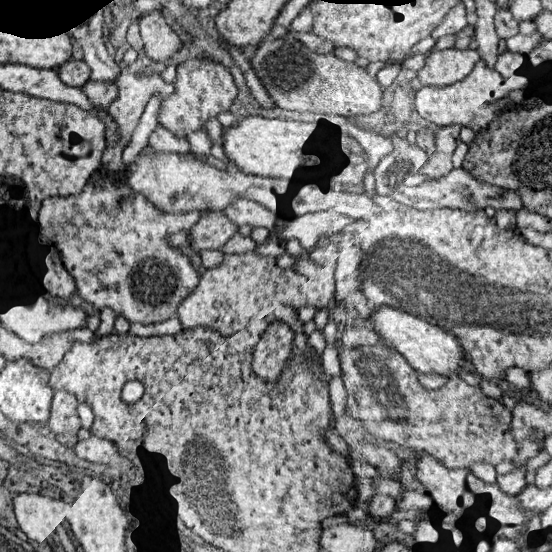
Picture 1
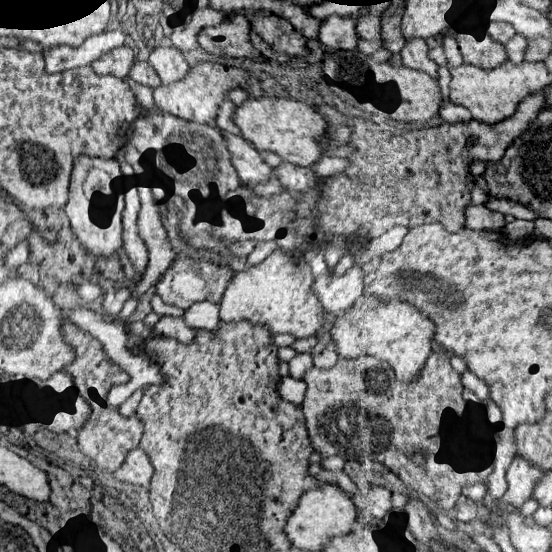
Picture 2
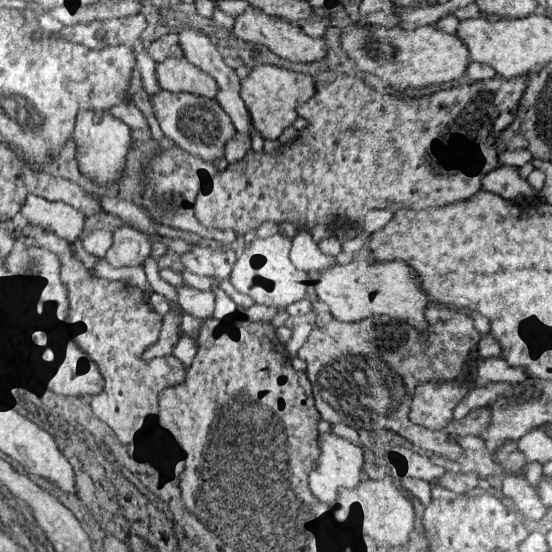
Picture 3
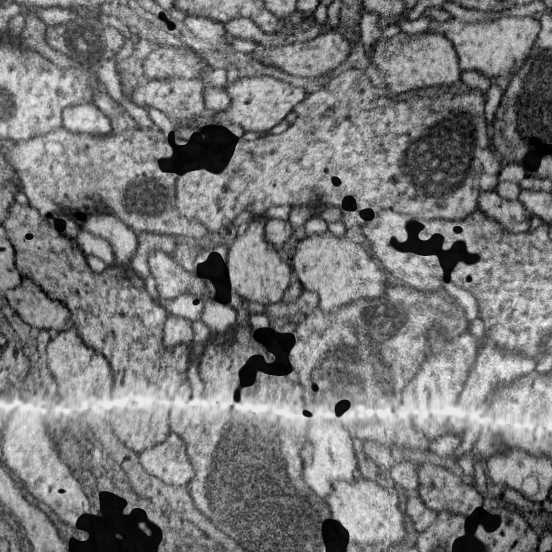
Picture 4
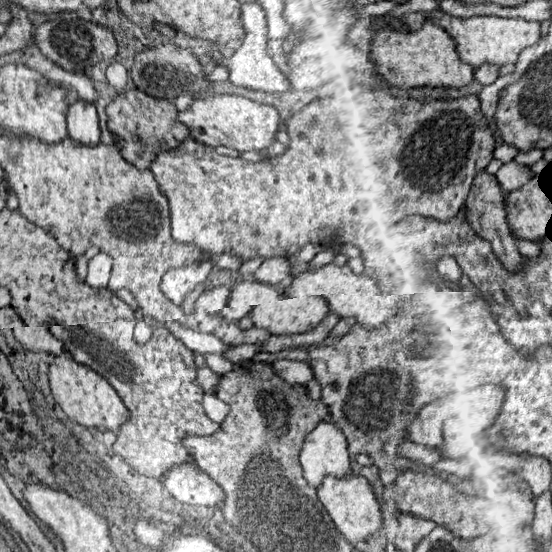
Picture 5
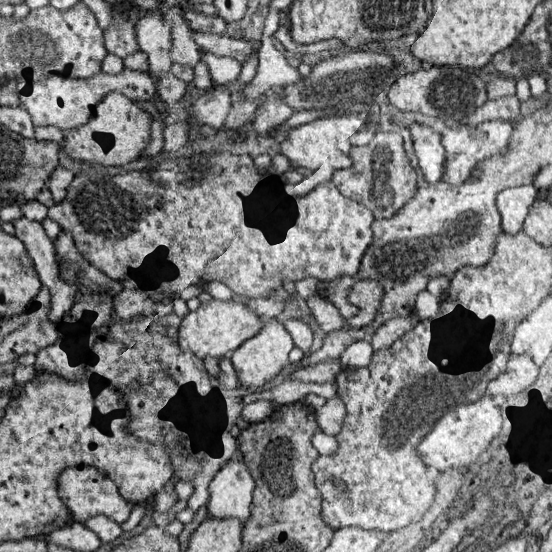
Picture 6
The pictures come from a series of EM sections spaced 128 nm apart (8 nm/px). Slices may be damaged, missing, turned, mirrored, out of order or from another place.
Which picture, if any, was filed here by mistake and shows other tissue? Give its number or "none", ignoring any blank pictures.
none

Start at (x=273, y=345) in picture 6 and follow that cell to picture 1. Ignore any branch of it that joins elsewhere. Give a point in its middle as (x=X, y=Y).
(x=242, y=293)

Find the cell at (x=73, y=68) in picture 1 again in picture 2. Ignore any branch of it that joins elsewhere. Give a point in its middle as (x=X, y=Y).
(x=119, y=63)

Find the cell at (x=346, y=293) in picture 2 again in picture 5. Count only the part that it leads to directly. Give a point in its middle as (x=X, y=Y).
(x=274, y=272)

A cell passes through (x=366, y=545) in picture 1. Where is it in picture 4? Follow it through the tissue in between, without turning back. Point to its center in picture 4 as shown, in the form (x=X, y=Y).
(x=331, y=454)

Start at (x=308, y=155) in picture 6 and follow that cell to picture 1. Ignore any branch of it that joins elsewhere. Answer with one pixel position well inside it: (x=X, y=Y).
(x=283, y=148)

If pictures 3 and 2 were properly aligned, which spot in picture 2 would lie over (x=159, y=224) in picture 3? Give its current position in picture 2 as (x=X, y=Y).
(x=147, y=263)

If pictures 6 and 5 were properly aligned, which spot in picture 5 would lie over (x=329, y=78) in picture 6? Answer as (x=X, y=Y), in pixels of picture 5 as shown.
(x=200, y=71)

